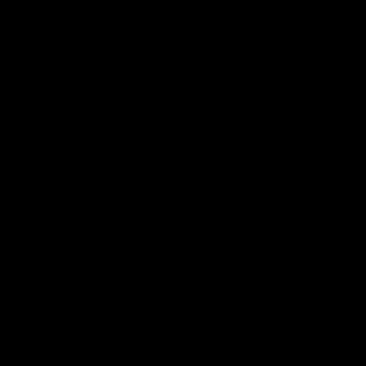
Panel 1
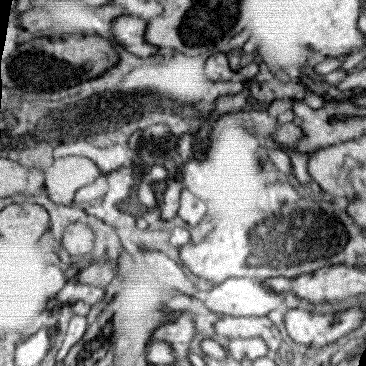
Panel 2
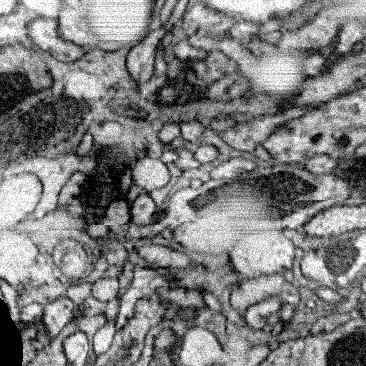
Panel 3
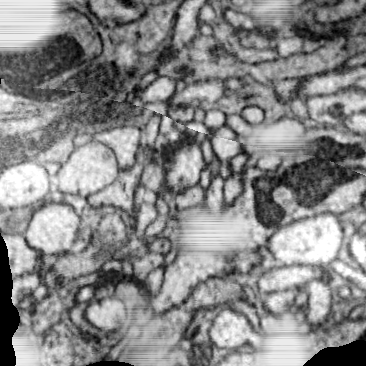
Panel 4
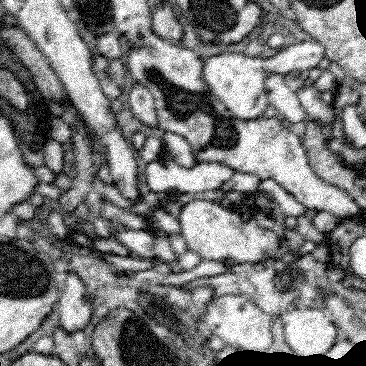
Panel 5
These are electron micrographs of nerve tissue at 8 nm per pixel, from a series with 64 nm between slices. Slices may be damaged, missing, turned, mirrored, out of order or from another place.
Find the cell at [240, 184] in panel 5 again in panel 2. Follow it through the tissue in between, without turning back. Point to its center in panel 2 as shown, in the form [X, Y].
[192, 208]

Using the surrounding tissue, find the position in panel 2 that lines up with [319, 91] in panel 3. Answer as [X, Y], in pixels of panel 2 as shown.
[363, 127]

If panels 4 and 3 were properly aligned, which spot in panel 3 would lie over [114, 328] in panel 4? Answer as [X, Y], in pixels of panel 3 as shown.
[81, 356]

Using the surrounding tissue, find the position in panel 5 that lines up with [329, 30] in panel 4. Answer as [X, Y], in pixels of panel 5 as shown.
[31, 101]

